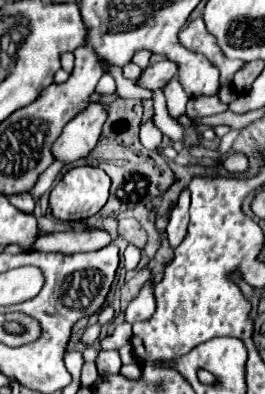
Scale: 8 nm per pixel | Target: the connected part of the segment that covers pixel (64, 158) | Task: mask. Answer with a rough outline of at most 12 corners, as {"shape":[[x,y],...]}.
{"shape":[[90,103],[54,141],[56,161],[86,157],[106,113]]}

